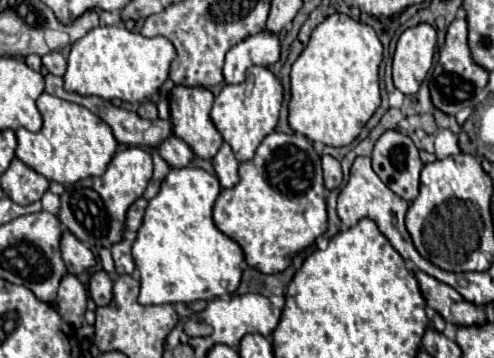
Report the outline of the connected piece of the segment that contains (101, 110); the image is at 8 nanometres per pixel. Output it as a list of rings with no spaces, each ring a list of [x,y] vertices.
[[[71,94],[69,100],[87,106],[93,114],[97,114],[103,122],[107,122],[115,134],[115,140],[125,146],[143,146],[143,134],[149,126],[153,126],[151,120],[139,118],[137,112],[117,108],[109,100],[103,100],[103,98]]]

